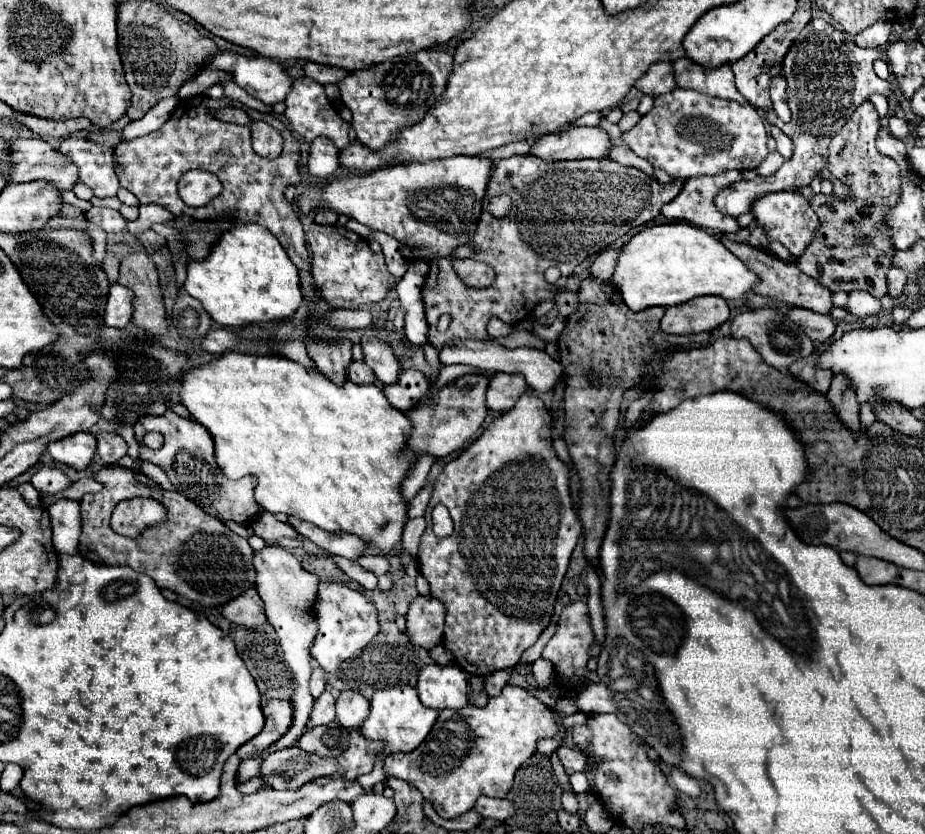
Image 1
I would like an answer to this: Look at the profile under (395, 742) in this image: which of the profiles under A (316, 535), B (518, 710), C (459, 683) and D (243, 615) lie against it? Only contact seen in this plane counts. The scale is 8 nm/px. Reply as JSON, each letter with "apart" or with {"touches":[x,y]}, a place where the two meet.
{"A":"apart","B":{"touches":[411,750]},"C":{"touches":[422,702]},"D":"apart"}

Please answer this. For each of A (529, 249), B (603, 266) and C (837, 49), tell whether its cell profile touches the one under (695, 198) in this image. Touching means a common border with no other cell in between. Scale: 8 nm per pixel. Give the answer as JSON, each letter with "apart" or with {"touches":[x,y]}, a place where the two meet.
{"A":{"touches":[672,199]},"B":"apart","C":{"touches":[715,196]}}

